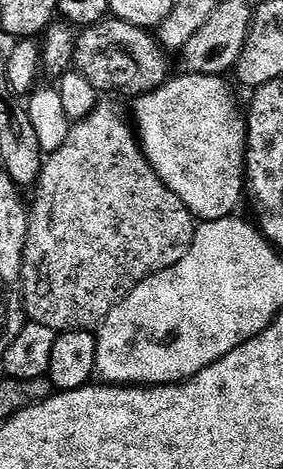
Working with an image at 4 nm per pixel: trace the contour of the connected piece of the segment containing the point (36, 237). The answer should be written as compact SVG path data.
M100 102L93 109L93 113L86 115L72 126L69 137L65 137L65 145L61 149L50 152L43 164L43 171L39 174L39 182L34 188L35 200L30 200L27 217L27 240L23 250L23 268L21 269L21 283L23 284L23 310L26 318L37 325L45 325L56 333L64 331L86 331L98 328L108 313L112 311L123 298L134 289L138 283L155 275L161 269L169 269L185 253L189 253L189 245L195 236L197 220L190 209L161 181L161 177L153 169L153 165L145 157L143 148L132 124L123 120L123 111L115 103Z

